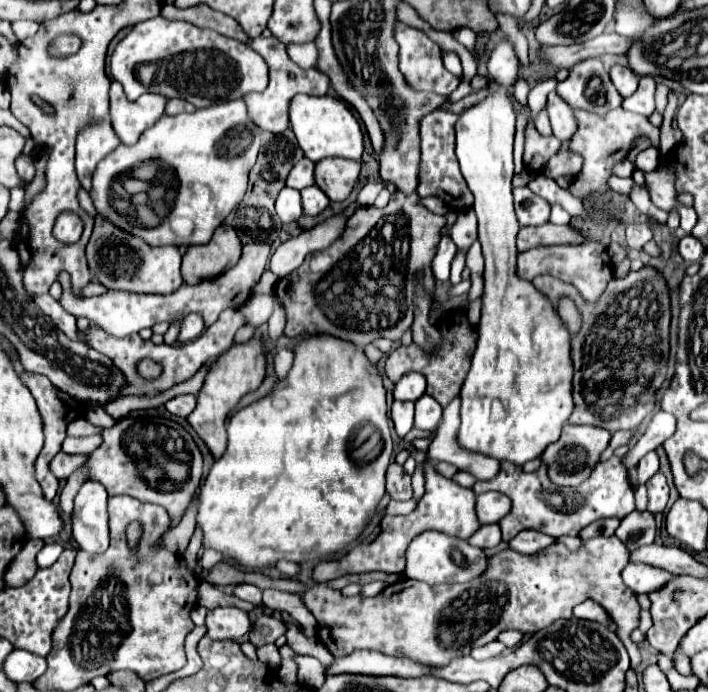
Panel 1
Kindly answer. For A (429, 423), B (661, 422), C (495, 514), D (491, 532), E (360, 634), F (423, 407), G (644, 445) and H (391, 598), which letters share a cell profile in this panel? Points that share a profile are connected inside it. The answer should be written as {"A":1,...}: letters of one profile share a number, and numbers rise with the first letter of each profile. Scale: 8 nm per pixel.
{"A":1,"B":2,"C":3,"D":4,"E":5,"F":1,"G":2,"H":5}

